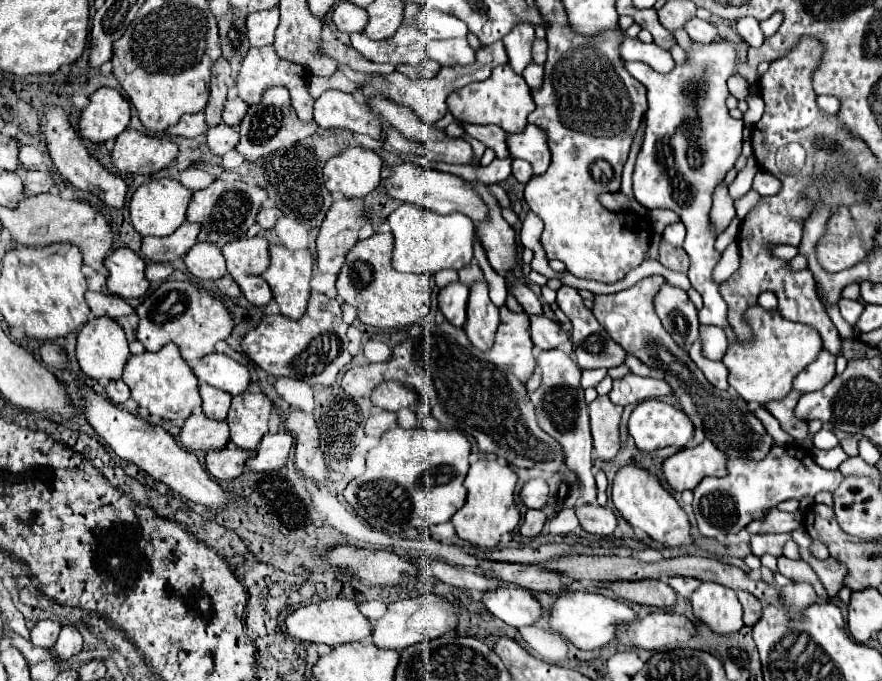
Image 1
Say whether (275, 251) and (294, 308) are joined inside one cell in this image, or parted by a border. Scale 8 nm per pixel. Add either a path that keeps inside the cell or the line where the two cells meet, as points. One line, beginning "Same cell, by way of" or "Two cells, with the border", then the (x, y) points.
Same cell, by way of (290, 265), (294, 291)

